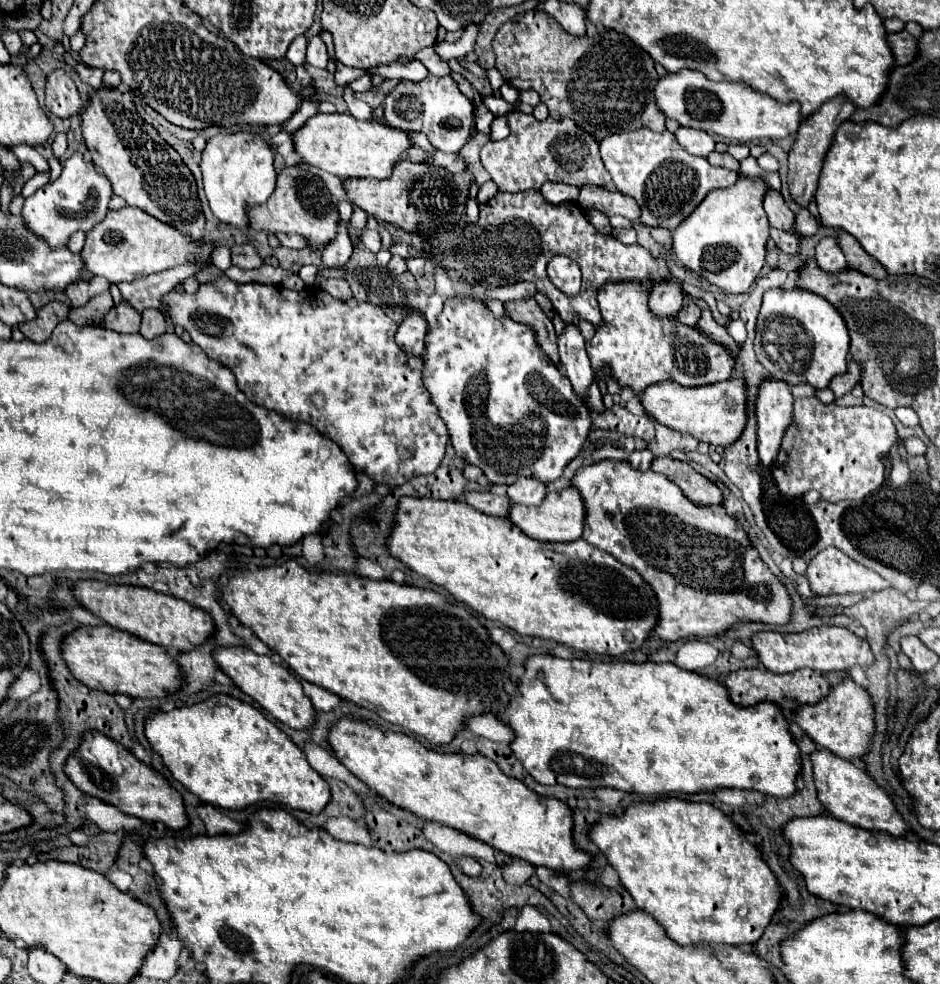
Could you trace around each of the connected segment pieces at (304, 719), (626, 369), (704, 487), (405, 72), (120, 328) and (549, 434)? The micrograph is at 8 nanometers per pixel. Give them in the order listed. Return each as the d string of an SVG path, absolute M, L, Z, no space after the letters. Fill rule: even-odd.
M235 646L235 648L217 648L215 660L221 666L221 670L255 702L259 702L273 718L281 720L283 724L295 728L295 730L307 730L315 724L315 706L311 704L311 698L303 692L301 682L281 664L275 664L269 656L259 656L251 648Z
M645 278L641 282L611 282L599 288L597 302L603 322L597 326L595 336L585 342L593 370L609 368L617 384L631 388L637 396L661 380L673 380L681 386L705 386L729 380L735 356L699 332L699 328L681 324L677 316L655 316L647 304L651 284L651 278Z
M657 456L651 462L651 470L665 474L669 480L683 488L689 500L697 504L721 504L721 490L705 476L695 472L685 460L677 460L671 456Z
M411 60L405 64L392 63L390 65L379 65L369 68L368 74L381 75L386 79L406 79L413 82L419 82L427 77L428 70L418 60Z
M127 302L117 304L105 318L103 318L103 326L113 330L113 332L121 332L121 334L133 334L139 332L139 324L141 324L141 314L137 310L133 310Z
M449 298L445 300L445 306L441 310L441 314L437 316L437 322L433 326L429 326L429 332L425 336L425 356L423 356L423 382L425 388L431 394L433 404L437 406L439 416L443 418L447 430L449 430L449 438L451 444L457 452L457 456L461 456L467 464L479 466L483 470L483 474L487 476L487 480L491 484L513 484L519 476L531 476L537 478L541 482L553 482L563 474L563 468L579 454L589 430L591 430L591 410L587 408L587 404L583 404L583 400L575 394L571 382L567 376L563 376L555 364L551 364L551 360L547 356L543 356L543 350L539 348L537 340L535 340L535 332L531 326L527 324L519 324L509 316L497 318L481 300L477 298Z

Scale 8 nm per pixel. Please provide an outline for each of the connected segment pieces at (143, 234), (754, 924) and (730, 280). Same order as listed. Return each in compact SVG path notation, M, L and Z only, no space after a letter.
M127 206L123 210L109 210L103 224L97 224L85 240L83 258L87 260L87 270L95 276L103 276L109 282L133 282L137 278L165 272L179 264L197 264L199 268L209 264L209 256L215 250L213 244L203 240L193 240L187 234L181 234L173 226L155 220L141 208Z
M677 798L637 802L629 806L621 818L601 818L599 824L591 828L589 836L615 866L635 904L655 916L667 930L667 936L675 938L677 944L755 944L783 904L783 888L775 880L777 876L771 872L761 852L745 840L745 832L737 824L711 804L693 804Z
M739 174L731 188L709 192L703 204L699 204L699 208L673 232L673 254L677 262L727 294L747 292L765 266L767 256L769 220L763 210L767 190L769 186L765 180Z

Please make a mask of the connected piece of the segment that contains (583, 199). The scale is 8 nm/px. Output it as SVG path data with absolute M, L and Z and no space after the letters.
M581 186L579 204L583 208L595 208L607 216L621 214L629 220L639 218L639 206L635 204L635 200L631 200L631 196L623 196L621 192L609 192L599 186Z

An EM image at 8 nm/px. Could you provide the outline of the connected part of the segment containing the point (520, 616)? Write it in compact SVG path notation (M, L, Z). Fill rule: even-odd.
M401 498L399 506L397 506L397 516L395 518L397 518L397 524L391 530L391 536L387 540L387 548L389 548L389 552L395 558L399 558L403 564L407 564L419 576L425 576L433 584L439 584L445 590L449 590L457 600L469 604L475 612L483 614L489 620L501 622L503 626L515 630L521 636L547 638L547 640L555 640L559 644L565 644L569 648L575 648L575 650L581 650L581 652L587 652L587 654L609 654L609 656L619 658L619 656L623 656L627 652L639 650L643 646L643 642L649 638L649 634L653 632L653 628L657 626L657 620L659 620L659 600L657 600L655 592L651 590L651 586L641 578L641 574L635 568L631 568L627 564L621 564L611 554L591 546L583 538L579 538L575 542L557 542L557 544L539 542L539 540L533 540L529 536L523 536L519 526L515 526L509 518L493 518L493 516L487 516L487 514L475 510L473 506L469 506L465 502L455 502L455 500L451 502L451 500L431 500L431 498ZM627 632L633 634L633 642L625 640Z

